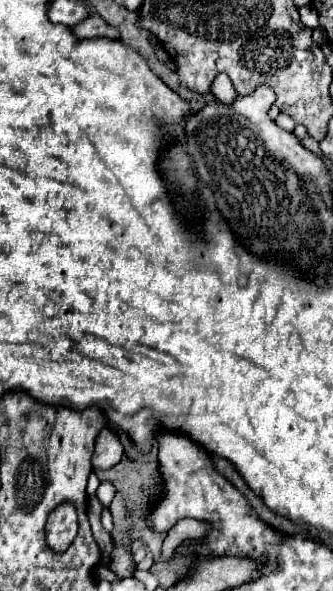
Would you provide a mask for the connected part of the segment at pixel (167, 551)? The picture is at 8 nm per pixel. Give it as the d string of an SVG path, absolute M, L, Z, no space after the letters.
M184 518L178 524L174 524L168 532L168 536L164 538L162 544L162 560L168 560L174 556L174 550L178 548L178 544L182 540L200 540L202 536L206 536L206 532L210 530L210 524L200 522L200 520L192 520L192 518Z

